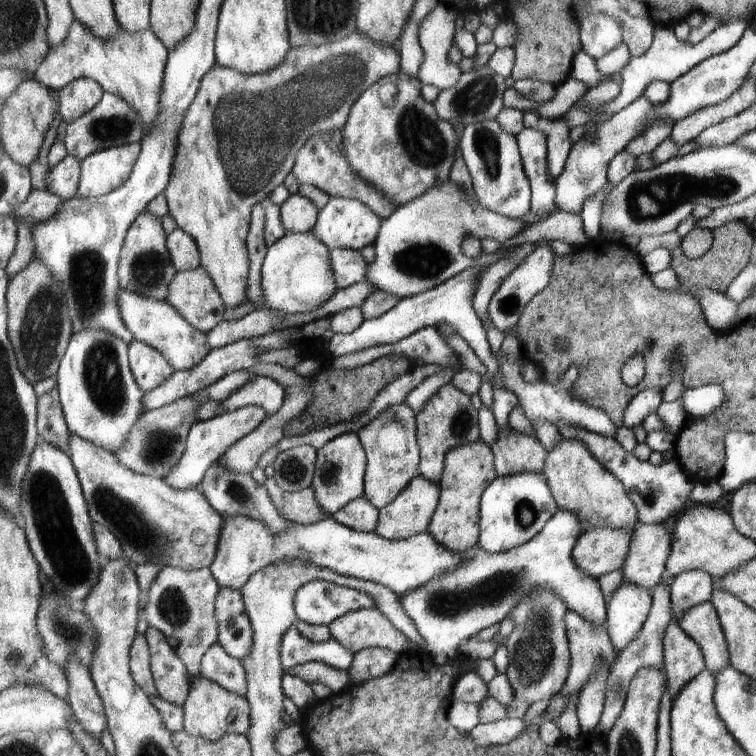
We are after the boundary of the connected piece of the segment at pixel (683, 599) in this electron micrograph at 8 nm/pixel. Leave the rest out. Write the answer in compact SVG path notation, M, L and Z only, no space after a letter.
M702 570L681 573L671 583L673 618L680 619L692 608L711 600L714 580Z

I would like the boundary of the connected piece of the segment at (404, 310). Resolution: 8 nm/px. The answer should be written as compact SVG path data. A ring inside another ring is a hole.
M471 267L420 295L399 300L399 304L396 304L396 307L392 308L386 315L380 316L378 319L364 320L364 323L360 324L360 327L356 328L356 331L351 334L336 334L330 341L330 358L348 356L349 353L360 352L361 349L372 348L373 345L400 341L402 338L417 332L418 329L424 329L425 327L450 326L468 342L470 348L475 351L478 360L486 367L486 381L492 385L492 396L494 397L491 410L499 431L512 429L509 426L508 418L518 402L513 393L500 389L495 384L495 378L499 372L498 360L488 345L483 322L475 314L471 304L478 282L477 277L483 268Z

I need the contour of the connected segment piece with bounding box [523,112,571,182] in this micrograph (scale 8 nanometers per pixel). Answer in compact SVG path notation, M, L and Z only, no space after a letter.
M524 112L524 126L532 129L540 129L547 135L547 168L549 176L558 181L561 173L565 170L566 162L569 158L571 145L569 142L569 132L563 124L563 118L557 120L547 120L541 118L536 112Z

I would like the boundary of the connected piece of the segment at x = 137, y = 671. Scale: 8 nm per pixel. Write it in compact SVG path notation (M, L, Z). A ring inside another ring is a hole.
M144 632L135 635L129 648L129 670L134 683L151 699L159 698L149 664L149 647Z

